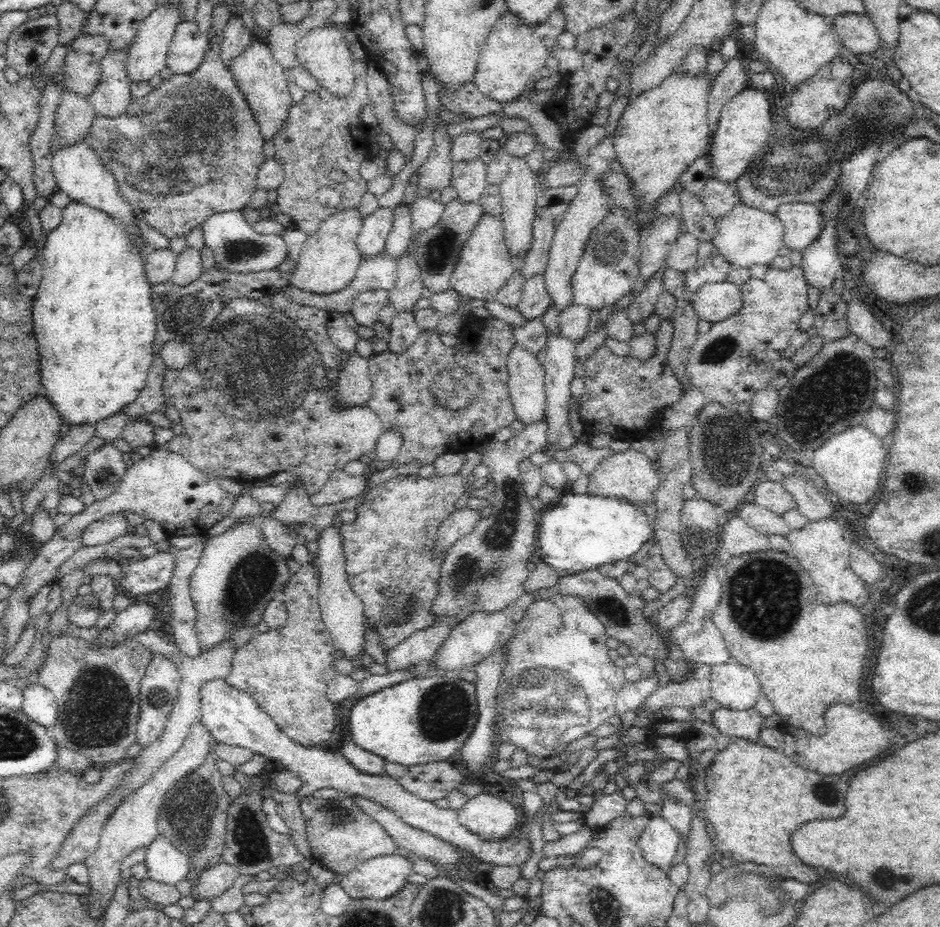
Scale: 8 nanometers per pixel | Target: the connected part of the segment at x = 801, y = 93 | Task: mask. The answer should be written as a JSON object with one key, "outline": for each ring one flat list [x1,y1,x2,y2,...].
{"outline":[[833,58,832,62,822,66,817,74,801,82,794,88,788,98,786,116,790,126,794,128,820,128,824,120,832,114,842,112,849,105,850,96,854,92,853,66,846,59]]}

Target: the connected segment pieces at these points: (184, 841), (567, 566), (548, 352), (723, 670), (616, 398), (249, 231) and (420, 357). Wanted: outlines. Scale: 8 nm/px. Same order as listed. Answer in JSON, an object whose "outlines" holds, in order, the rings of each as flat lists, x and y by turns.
{"outlines":[[[212,746,206,762,166,792,158,814,158,835,190,857,189,867,192,870,207,869,222,862,220,856,225,845,226,822,232,798,223,788,224,777,217,767,218,760,215,746]],[[567,490,540,513,535,559,544,561,562,574,594,570,603,564,627,561,630,556,636,555,647,540,654,537,652,517,652,512,642,503,632,503,618,497,603,497,588,493,575,494]],[[548,333,548,343,545,350,542,350,536,357,539,363,544,367,544,392,546,401,546,440,547,445,554,444,558,450,566,450,578,444,578,438,572,432,570,424,569,403,572,402,570,393,570,382,574,380,574,364,576,364,574,342,568,340,561,333,550,335]],[[735,658,712,665,710,688,712,700,730,710,748,710,762,695,755,672,736,662]],[[670,318,661,320,658,326,653,335,657,343,656,352,648,360,638,360,631,355,618,357,606,346,600,346,590,358,584,360,585,373,582,380,585,392,579,396,581,410,578,414,587,434,604,432,613,439,620,439,624,432,636,428,638,416,646,416,646,420,650,420,648,416,658,416,656,412,660,414,667,407,680,402,681,388,667,357,674,336,674,326]],[[230,210,210,215,201,224,204,246,212,250,214,255,214,267,220,271,230,271,234,273,250,272,275,272,286,256,286,247,283,235,262,234,254,231,252,225,246,222,241,210]],[[471,316,456,335,458,346,454,348,444,346,439,334,426,330,420,332,415,342,404,350,403,354,396,355,386,350,369,358,373,393,367,406,378,416,385,429,393,428,403,438,400,452,389,466,398,468,408,462,418,462,421,466,433,464,438,456,451,451,452,440,474,447,477,442,490,441,494,433,517,420,507,386,508,354,517,344,513,334,514,328,515,326,494,316,485,319]]]}

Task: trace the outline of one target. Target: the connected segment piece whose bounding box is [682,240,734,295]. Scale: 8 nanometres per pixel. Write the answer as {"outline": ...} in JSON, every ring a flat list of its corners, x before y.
{"outline":[[712,240,699,241,697,260,693,268,682,274,685,287,691,295,698,292,699,288,707,283,726,281,728,272,734,268,724,259]]}

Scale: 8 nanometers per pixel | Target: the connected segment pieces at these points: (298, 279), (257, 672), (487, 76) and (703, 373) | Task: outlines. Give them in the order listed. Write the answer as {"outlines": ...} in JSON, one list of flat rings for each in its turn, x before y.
{"outlines":[[[348,208,321,222,319,229,304,241,290,285,318,295,330,295,347,288,356,277,362,260,355,240,363,220,357,208]],[[304,541,311,560,291,574,282,594,287,606,287,623,278,629,262,628,235,653,231,671,225,678,236,690,247,692,271,719,301,746,316,747,332,738,336,706,326,696,328,683,334,678,332,653,336,652,319,609,319,573,313,566,319,544]],[[506,11,494,24,479,54,478,69,473,83,490,100,501,104,512,101,531,86,533,76,546,67,547,46,532,27,519,22,518,17]],[[793,266,790,270,768,268,764,278,752,277,739,288,744,301,742,308,726,320,711,323,710,331,698,336,685,362,686,374,693,386,699,388,708,400,730,408,735,403,750,403,754,393,769,384,774,361,780,359,780,352,789,346,792,335,799,330,800,318,809,308,807,281,799,266]]]}

